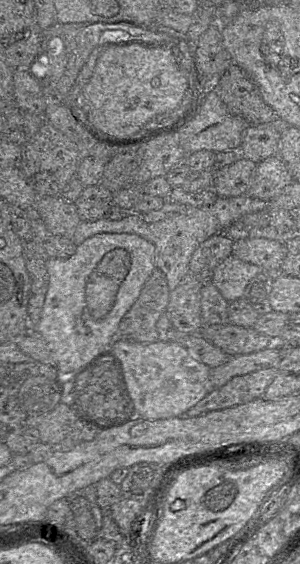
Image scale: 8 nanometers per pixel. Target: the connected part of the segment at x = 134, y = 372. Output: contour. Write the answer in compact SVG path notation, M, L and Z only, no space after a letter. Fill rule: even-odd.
M116 337L109 345L120 361L139 418L159 420L183 416L211 390L210 368L178 340L139 343Z

